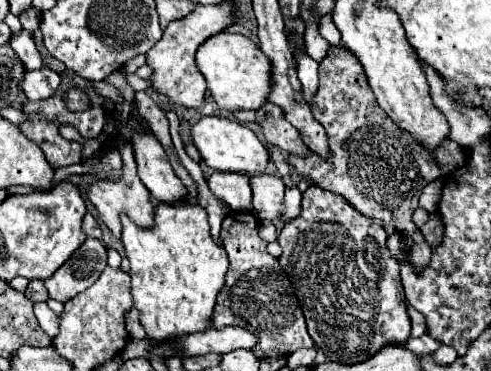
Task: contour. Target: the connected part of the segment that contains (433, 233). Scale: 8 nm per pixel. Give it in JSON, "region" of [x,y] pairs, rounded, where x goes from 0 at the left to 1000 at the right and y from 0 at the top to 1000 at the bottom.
{"region":[[[878,574],[874,596],[857,612],[857,633],[862,633],[862,644],[866,644],[866,655],[874,666],[890,666],[898,655],[902,623],[906,623],[906,612],[902,612],[902,601],[898,601],[890,574]]]}

